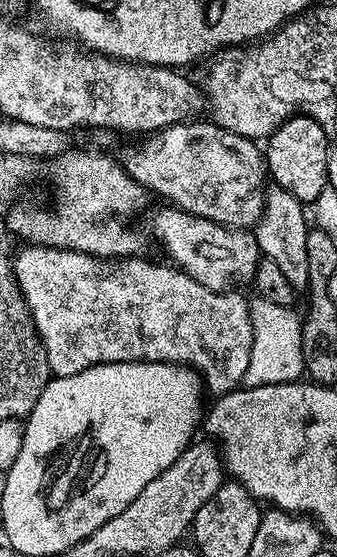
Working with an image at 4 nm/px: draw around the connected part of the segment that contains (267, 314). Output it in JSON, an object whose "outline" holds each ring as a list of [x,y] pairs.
{"outline":[[[256,298],[250,306],[250,324],[254,332],[252,351],[250,352],[250,364],[246,364],[246,376],[243,385],[265,386],[266,384],[286,384],[287,382],[301,381],[305,373],[304,357],[302,356],[302,318],[295,314],[292,306],[282,304],[270,304],[270,300]]]}

